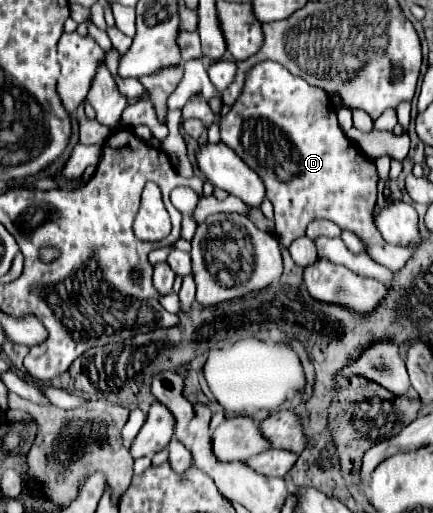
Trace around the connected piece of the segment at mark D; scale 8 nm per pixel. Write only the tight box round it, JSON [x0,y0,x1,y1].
[221,62,411,270]

